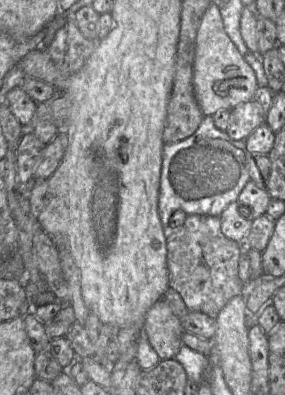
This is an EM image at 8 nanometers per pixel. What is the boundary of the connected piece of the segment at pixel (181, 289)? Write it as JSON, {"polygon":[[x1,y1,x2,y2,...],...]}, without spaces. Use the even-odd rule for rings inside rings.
{"polygon":[[187,215,184,224,167,232,167,267,169,286,183,299,189,311,206,314,216,320,222,309,235,296,243,294,239,277,239,260,244,252,243,243,227,238,222,230,219,216]]}

